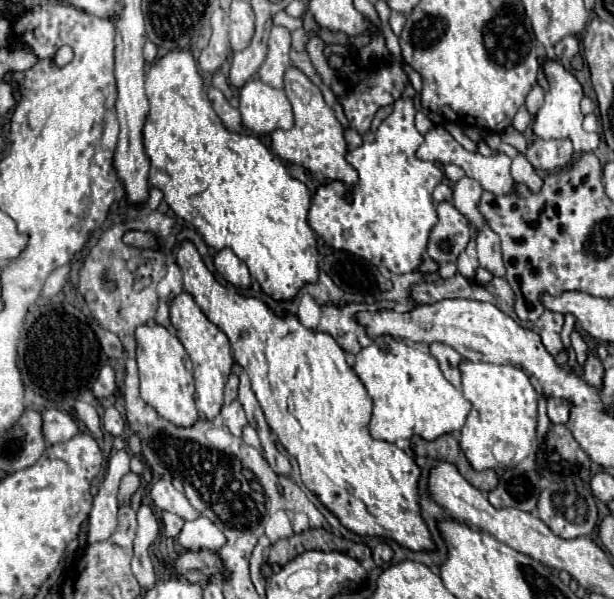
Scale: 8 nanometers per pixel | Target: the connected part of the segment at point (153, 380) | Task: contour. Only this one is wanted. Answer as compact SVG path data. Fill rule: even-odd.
M157 323L141 325L137 337L137 365L141 377L141 397L149 403L163 419L177 427L193 427L199 421L195 407L195 383L191 359L187 359L181 341Z

